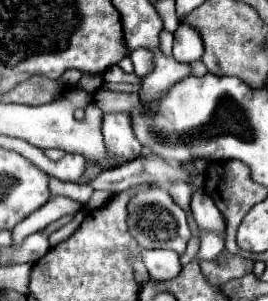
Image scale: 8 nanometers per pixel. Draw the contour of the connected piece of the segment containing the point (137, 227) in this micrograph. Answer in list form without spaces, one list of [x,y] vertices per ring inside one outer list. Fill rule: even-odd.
[[[142,187],[128,201],[128,231],[142,249],[170,249],[178,255],[184,253],[188,239],[192,237],[186,213],[174,203],[170,193],[162,187]]]

